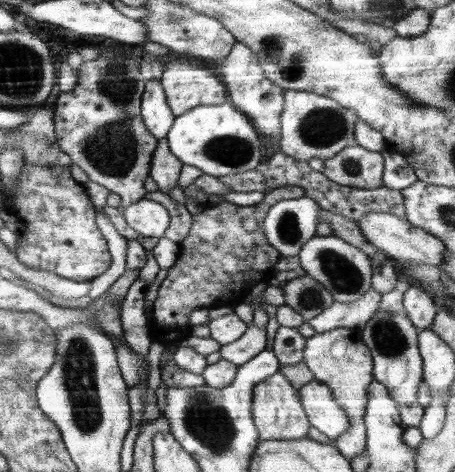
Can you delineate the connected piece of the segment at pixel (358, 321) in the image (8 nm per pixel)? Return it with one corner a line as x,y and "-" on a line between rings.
371,289
356,302
334,302
330,308
326,308
307,323
318,334
338,328
363,329
367,327
369,320
376,316
381,303
382,294

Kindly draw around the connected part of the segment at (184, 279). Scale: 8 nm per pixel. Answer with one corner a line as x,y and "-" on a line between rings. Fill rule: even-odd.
284,186
265,193
262,202
252,206
238,206
226,202
207,208
192,215
193,221
188,236
180,242
181,252
168,276
160,284
158,296
152,307
152,318
147,324
152,342
172,344
191,336
188,316
196,310
213,307
235,308
243,302
244,288
256,280
256,272
272,269
282,254
264,236
261,224
268,210
279,200
303,197
300,187
-
244,218
254,218
258,223
256,230
248,231
242,227

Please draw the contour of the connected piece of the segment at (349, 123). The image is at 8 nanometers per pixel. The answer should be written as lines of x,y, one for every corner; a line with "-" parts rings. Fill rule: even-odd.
288,90
285,96
284,128
281,128
280,150
298,160
329,159
354,140
354,127
358,116
355,110
341,105
332,97
321,93

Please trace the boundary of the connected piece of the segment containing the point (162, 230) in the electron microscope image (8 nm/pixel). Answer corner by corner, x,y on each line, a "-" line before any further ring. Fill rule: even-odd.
142,198
122,210
128,226
132,227
142,236
156,236
160,238
166,235
170,226
171,215
163,204
152,199

